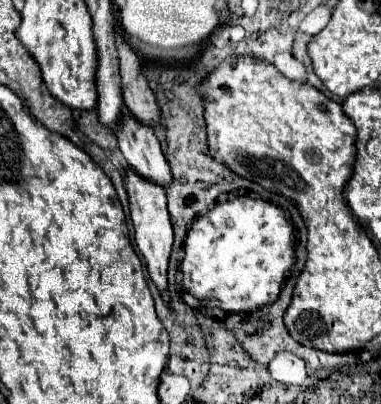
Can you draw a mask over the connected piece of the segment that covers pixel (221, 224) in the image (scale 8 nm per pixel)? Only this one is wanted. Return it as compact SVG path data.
M240 196L240 198L234 198L234 200L228 200L224 204L216 204L210 212L198 216L198 220L194 220L194 224L190 226L190 232L186 234L186 240L184 240L184 260L180 262L180 272L182 272L182 286L186 292L190 292L194 298L200 300L200 304L204 308L220 308L224 312L250 312L250 310L256 310L256 308L262 308L266 304L272 304L278 294L280 294L280 288L282 288L282 282L284 282L284 274L286 270L294 264L294 228L292 224L284 218L282 210L266 200L260 200L260 198L248 198L248 196Z

